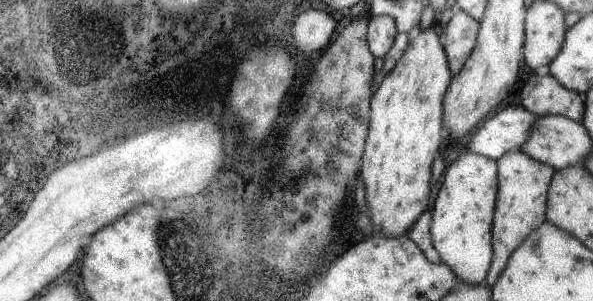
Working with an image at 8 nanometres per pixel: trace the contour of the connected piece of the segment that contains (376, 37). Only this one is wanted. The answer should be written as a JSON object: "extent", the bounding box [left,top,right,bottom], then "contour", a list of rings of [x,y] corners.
{"extent":[367,16,396,57],"contour":[[[370,16],[370,23],[367,25],[367,42],[371,45],[371,52],[374,57],[384,57],[391,51],[395,43],[396,22],[392,17]]]}

